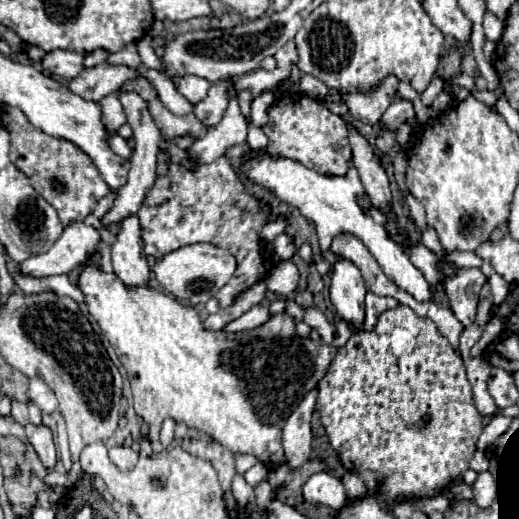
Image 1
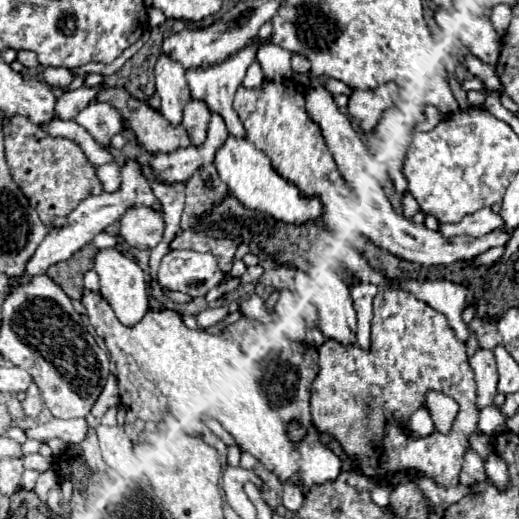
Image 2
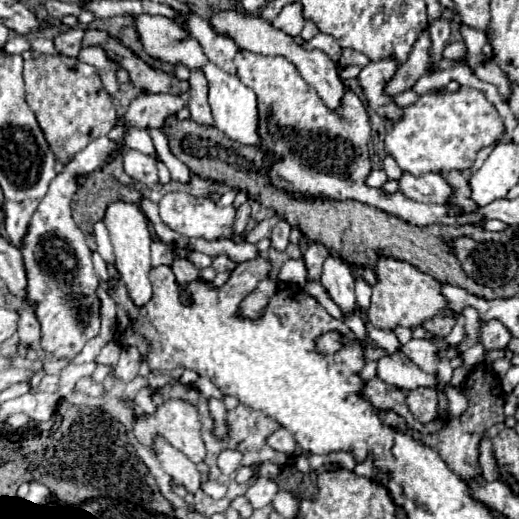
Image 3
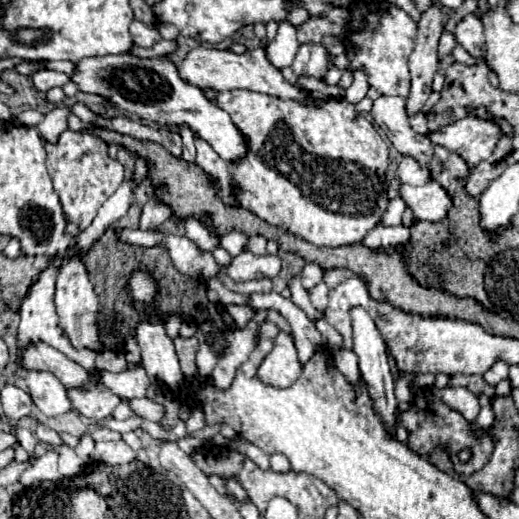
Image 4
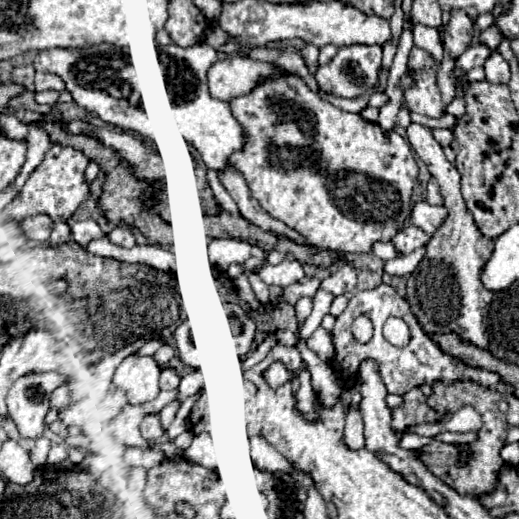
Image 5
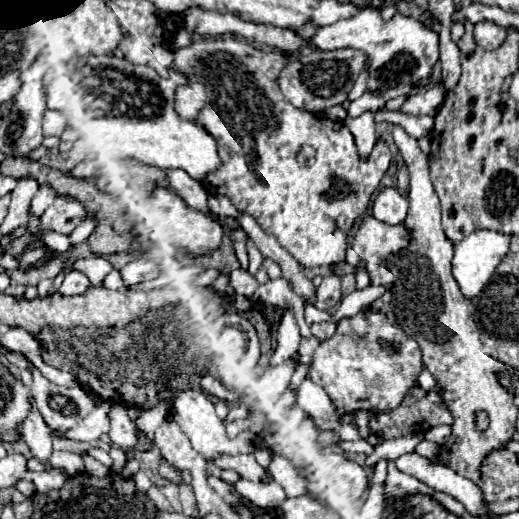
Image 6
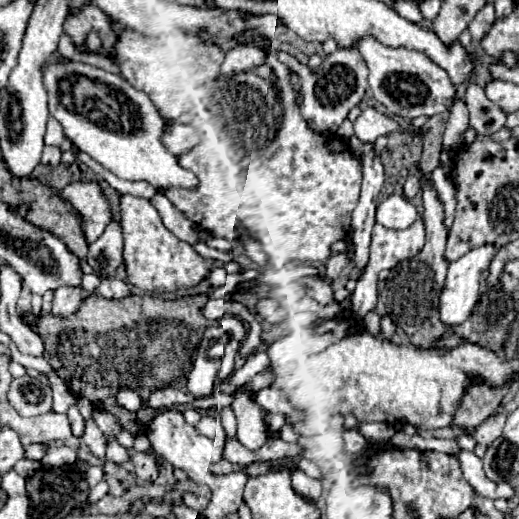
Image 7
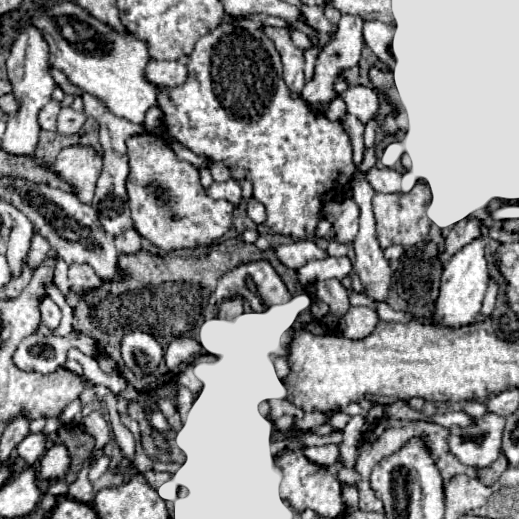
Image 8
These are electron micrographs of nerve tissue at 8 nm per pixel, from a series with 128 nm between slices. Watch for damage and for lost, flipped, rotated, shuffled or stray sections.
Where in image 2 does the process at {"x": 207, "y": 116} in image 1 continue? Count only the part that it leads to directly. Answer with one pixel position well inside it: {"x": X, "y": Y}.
{"x": 196, "y": 120}

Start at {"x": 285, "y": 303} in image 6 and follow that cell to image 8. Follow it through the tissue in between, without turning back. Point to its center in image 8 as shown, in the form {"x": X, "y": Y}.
{"x": 332, "y": 269}

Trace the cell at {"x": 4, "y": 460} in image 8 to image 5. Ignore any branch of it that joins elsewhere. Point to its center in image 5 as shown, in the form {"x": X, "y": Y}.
{"x": 33, "y": 353}

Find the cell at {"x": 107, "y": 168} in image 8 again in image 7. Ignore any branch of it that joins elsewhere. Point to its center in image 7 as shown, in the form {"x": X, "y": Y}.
{"x": 105, "y": 256}

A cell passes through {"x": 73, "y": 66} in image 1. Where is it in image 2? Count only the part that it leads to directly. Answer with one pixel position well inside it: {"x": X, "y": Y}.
{"x": 55, "y": 78}

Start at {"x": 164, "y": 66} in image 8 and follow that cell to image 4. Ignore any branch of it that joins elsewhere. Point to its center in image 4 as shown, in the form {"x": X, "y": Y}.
{"x": 207, "y": 69}

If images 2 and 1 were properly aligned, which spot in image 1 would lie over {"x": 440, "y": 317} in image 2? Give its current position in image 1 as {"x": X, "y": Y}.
{"x": 442, "y": 343}

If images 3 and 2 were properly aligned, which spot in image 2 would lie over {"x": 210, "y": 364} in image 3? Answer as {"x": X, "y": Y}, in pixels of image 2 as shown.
{"x": 222, "y": 420}

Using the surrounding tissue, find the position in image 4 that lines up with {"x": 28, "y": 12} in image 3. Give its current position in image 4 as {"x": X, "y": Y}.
{"x": 21, "y": 83}

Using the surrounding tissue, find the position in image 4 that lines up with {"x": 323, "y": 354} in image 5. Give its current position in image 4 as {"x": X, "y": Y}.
{"x": 318, "y": 352}

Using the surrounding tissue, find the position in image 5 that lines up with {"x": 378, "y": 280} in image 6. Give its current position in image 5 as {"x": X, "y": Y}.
{"x": 392, "y": 268}

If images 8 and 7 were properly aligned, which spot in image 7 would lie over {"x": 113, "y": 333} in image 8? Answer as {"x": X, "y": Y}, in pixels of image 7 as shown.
{"x": 99, "y": 380}

